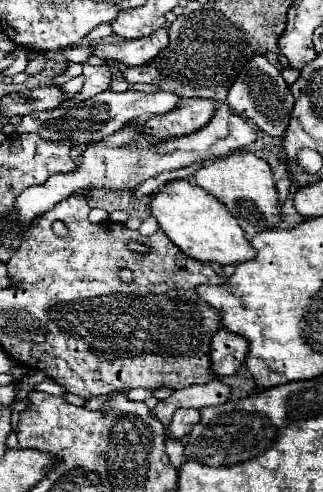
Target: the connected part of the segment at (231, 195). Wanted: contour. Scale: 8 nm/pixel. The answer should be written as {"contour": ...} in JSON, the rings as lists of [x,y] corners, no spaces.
{"contour":[[[237,151],[227,157],[221,157],[217,161],[205,163],[193,173],[195,183],[217,197],[225,207],[229,207],[231,215],[239,221],[243,231],[253,237],[259,231],[267,231],[279,223],[279,201],[277,201],[277,189],[273,181],[271,167],[265,159],[257,157],[251,151]]]}

